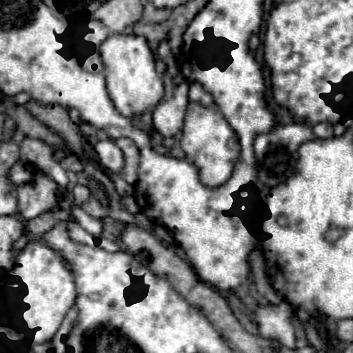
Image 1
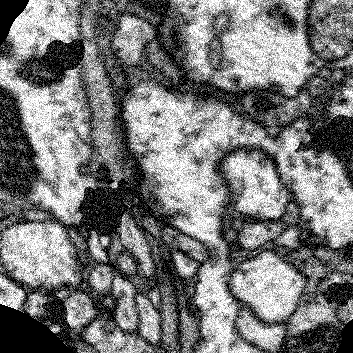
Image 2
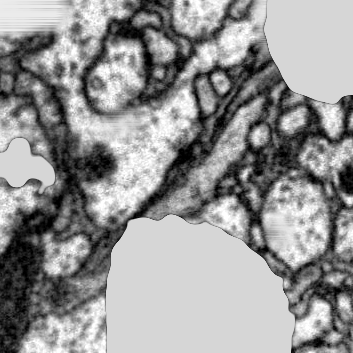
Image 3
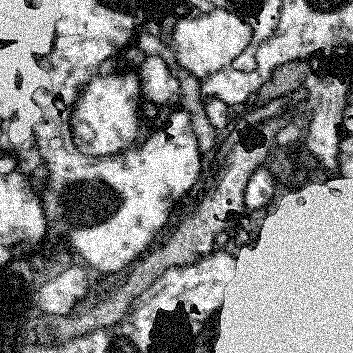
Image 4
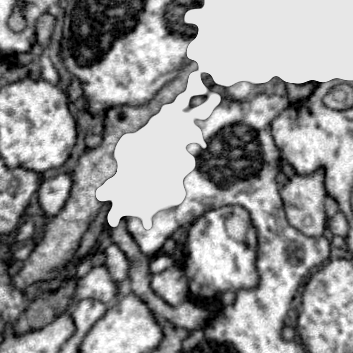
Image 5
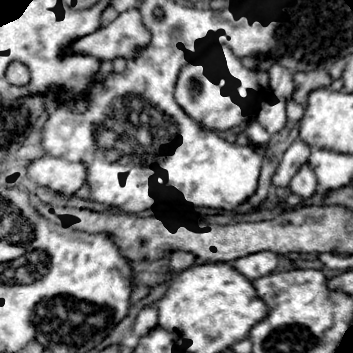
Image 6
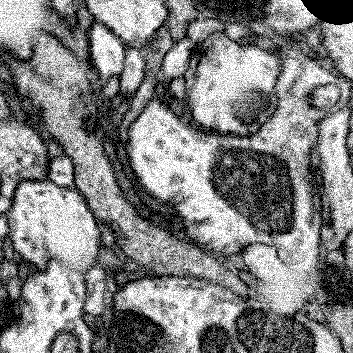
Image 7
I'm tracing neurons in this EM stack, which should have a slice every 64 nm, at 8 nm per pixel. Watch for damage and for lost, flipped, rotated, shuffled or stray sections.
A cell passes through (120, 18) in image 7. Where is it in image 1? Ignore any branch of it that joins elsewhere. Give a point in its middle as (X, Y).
(130, 77)

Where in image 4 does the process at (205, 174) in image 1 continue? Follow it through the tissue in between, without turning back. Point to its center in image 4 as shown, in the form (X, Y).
(111, 107)

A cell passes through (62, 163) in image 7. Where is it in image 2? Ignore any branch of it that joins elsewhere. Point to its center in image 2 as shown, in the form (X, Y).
(126, 264)

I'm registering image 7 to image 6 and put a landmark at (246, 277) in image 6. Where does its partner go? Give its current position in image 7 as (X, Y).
(60, 188)

